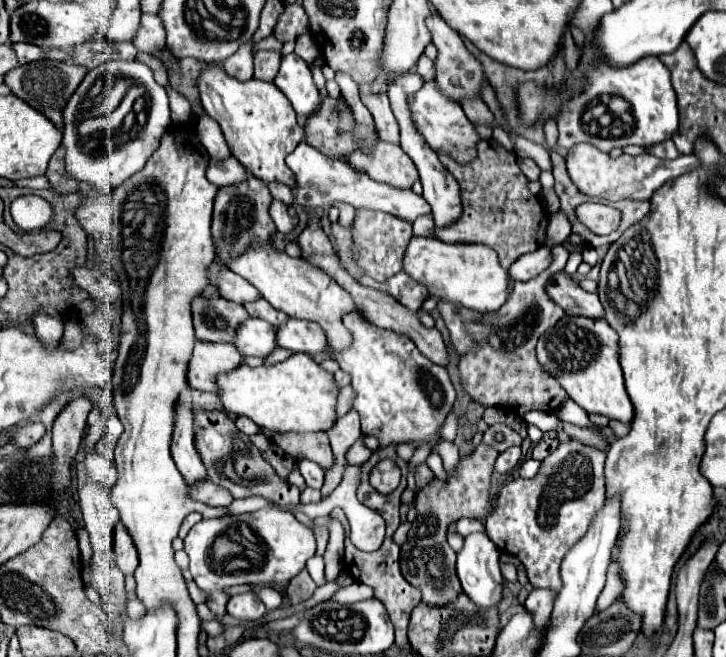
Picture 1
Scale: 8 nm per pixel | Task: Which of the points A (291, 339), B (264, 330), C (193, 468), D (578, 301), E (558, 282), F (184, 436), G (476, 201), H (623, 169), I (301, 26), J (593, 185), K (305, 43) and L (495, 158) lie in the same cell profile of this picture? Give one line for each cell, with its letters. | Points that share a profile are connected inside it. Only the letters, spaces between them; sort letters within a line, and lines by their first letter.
A
B
C F
D E
G L
H J
I
K

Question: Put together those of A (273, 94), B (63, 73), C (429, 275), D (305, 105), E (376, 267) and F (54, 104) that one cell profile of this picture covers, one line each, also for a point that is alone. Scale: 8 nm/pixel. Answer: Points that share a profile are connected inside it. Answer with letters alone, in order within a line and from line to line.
A
B F
C
D
E

